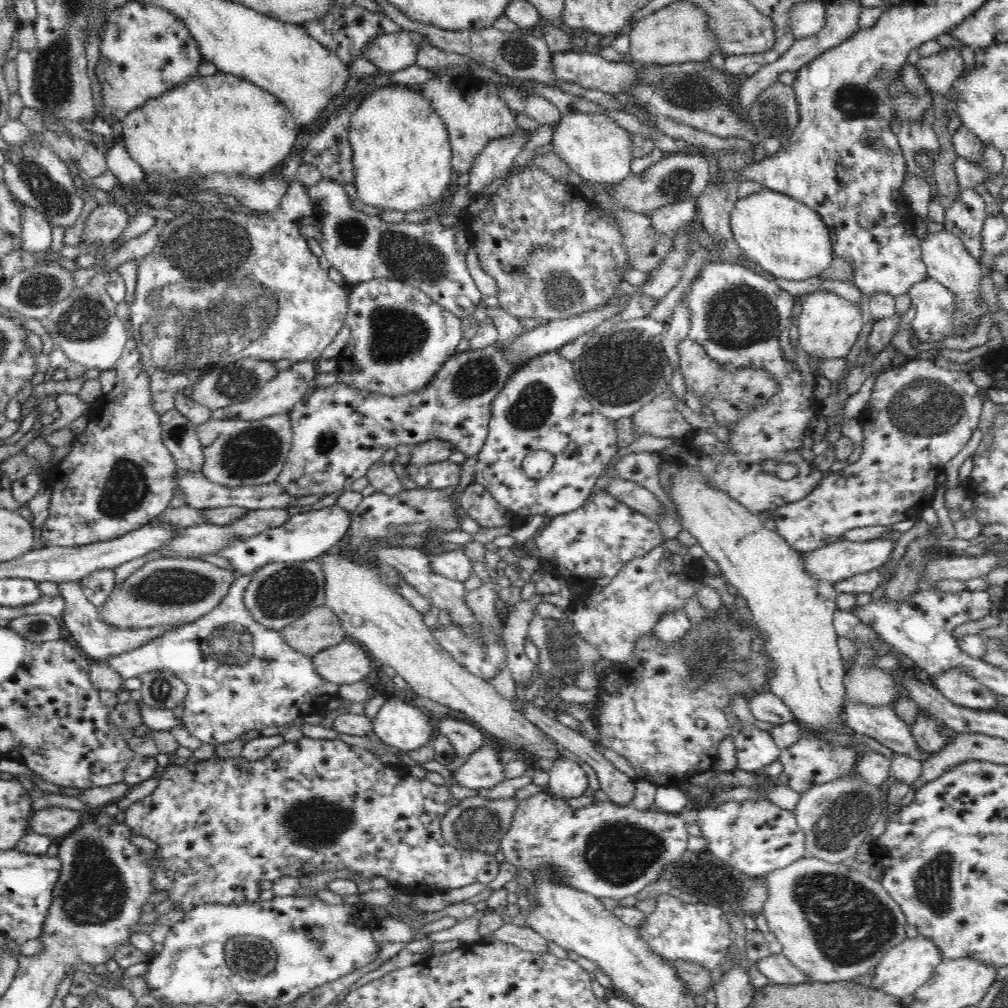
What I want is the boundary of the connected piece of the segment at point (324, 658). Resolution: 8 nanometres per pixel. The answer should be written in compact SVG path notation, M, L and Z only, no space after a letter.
M349 640L318 652L312 663L320 677L334 684L360 682L377 666L365 648Z

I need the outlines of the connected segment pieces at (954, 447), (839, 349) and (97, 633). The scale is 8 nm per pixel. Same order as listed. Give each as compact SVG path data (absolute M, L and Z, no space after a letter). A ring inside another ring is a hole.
M911 359L899 368L892 366L883 370L875 378L873 390L868 405L858 417L863 430L860 459L847 464L838 473L830 473L808 496L780 506L773 512L777 534L801 554L841 540L848 530L854 528L918 519L934 500L938 487L936 478L944 472L948 461L968 444L982 412L979 388L970 379L970 372L946 370L932 359Z
M817 291L799 298L797 324L799 330L797 344L808 357L826 360L844 358L852 350L863 328L862 311L856 303L834 292Z
M79 582L60 583L61 596L66 602L65 610L60 619L65 630L65 635L77 648L81 650L86 658L94 663L106 660L110 656L118 656L124 652L130 652L145 642L162 636L164 632L174 630L178 625L160 625L152 628L114 628L106 624L99 615L98 607L88 601L83 594Z

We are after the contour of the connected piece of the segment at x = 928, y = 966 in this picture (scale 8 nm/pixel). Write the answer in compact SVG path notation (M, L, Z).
M921 934L914 938L906 937L902 944L886 952L879 965L874 968L871 986L884 994L895 996L896 999L902 999L910 994L914 995L920 986L926 984L942 960L942 953L930 939Z

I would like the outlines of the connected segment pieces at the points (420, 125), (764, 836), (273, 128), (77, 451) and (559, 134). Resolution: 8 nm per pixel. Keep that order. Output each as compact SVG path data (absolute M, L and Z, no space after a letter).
M396 84L374 89L362 98L358 110L352 114L348 130L357 198L362 203L382 210L406 213L410 210L423 210L425 205L436 203L449 193L454 173L449 134L438 113L417 87L408 88Z
M767 799L699 808L696 823L707 842L706 850L750 877L762 877L805 856L805 834L797 825L793 812L779 808Z
M218 72L215 76L194 76L188 79L185 83L181 83L178 87L167 91L164 95L158 98L150 98L148 103L145 103L141 108L130 112L129 116L122 121L123 134L120 141L130 153L132 160L135 160L145 172L145 175L152 175L153 172L160 172L160 175L166 181L174 181L176 185L180 185L181 194L185 194L187 183L191 179L200 179L202 176L208 174L216 174L216 172L226 172L226 175L238 175L244 177L260 177L273 172L282 163L284 158L290 154L292 148L295 146L297 136L301 133L302 128L296 126L294 117L288 113L288 109L284 104L274 96L266 91L262 91L256 84L250 83L240 77L236 77L227 73Z
M129 338L126 344L124 344L124 350L122 350L120 359L114 364L114 369L117 374L116 386L114 386L108 394L103 394L89 405L89 411L87 413L89 420L86 431L75 436L74 442L71 444L71 451L59 461L58 470L60 470L60 476L53 482L48 519L41 528L42 537L40 541L44 544L44 547L80 547L92 543L104 542L104 540L112 540L114 537L124 536L156 519L156 516L164 512L164 510L170 506L170 500L176 495L176 486L178 486L178 483L176 483L176 470L179 468L174 457L164 444L161 435L160 415L152 406L153 400L151 388L149 387L149 374L142 368L140 356L141 354L137 350L137 341L133 338Z
M570 114L564 115L558 127L553 128L552 151L566 162L566 164L582 177L584 182L602 183L612 185L620 183L631 176L630 164L632 164L632 139L628 130L618 124L607 114Z

